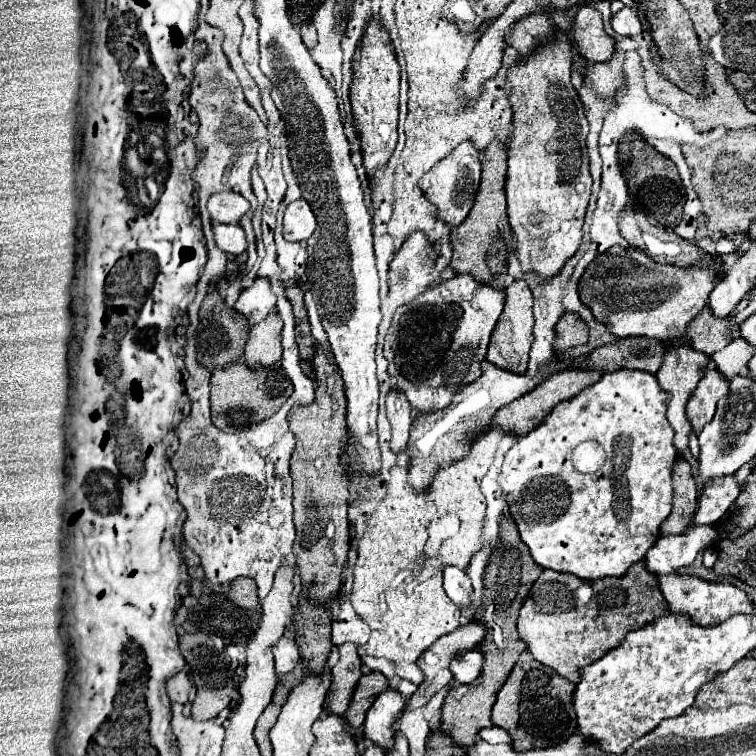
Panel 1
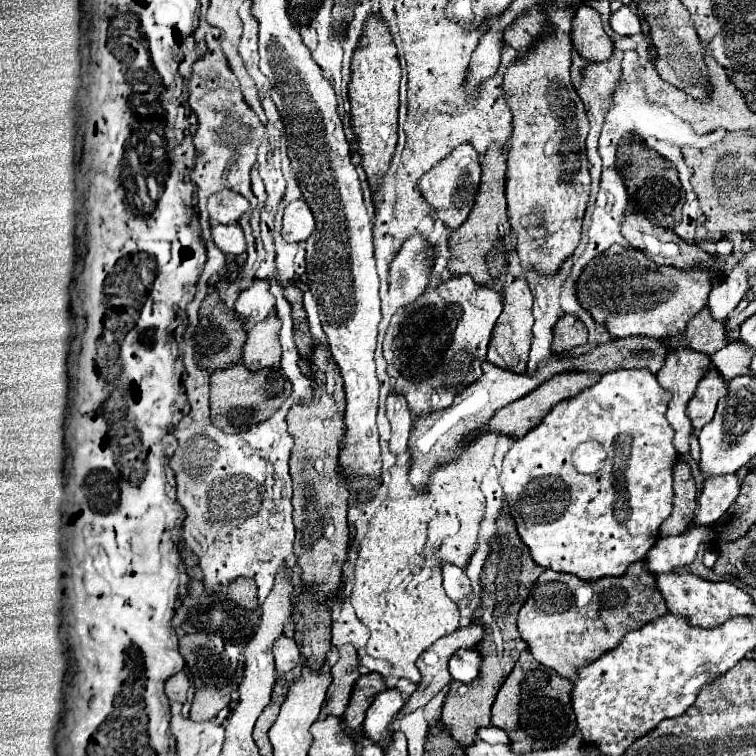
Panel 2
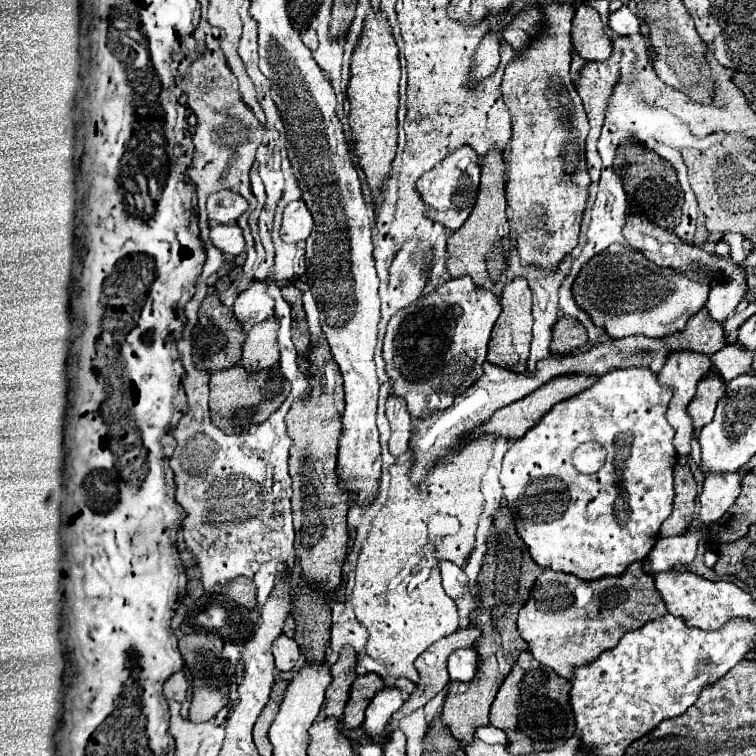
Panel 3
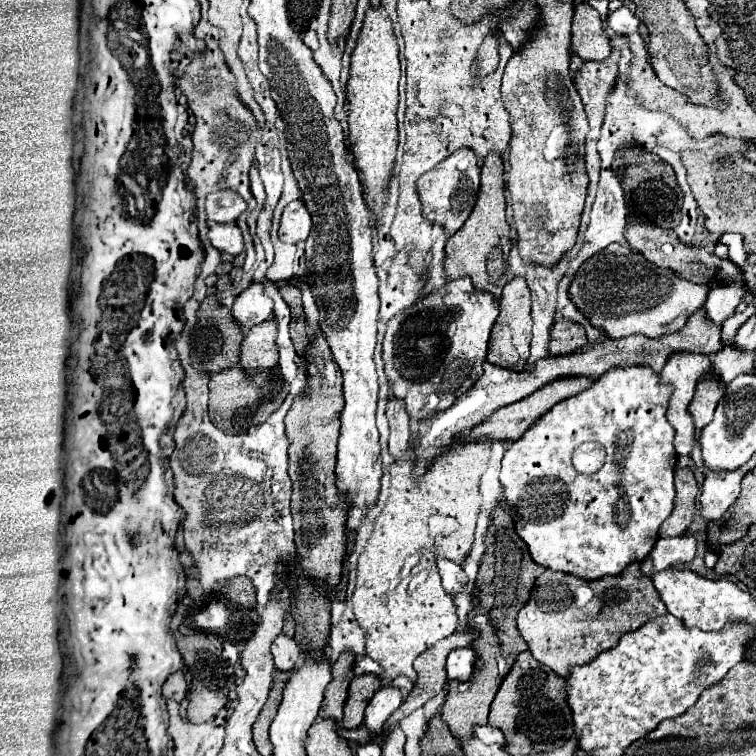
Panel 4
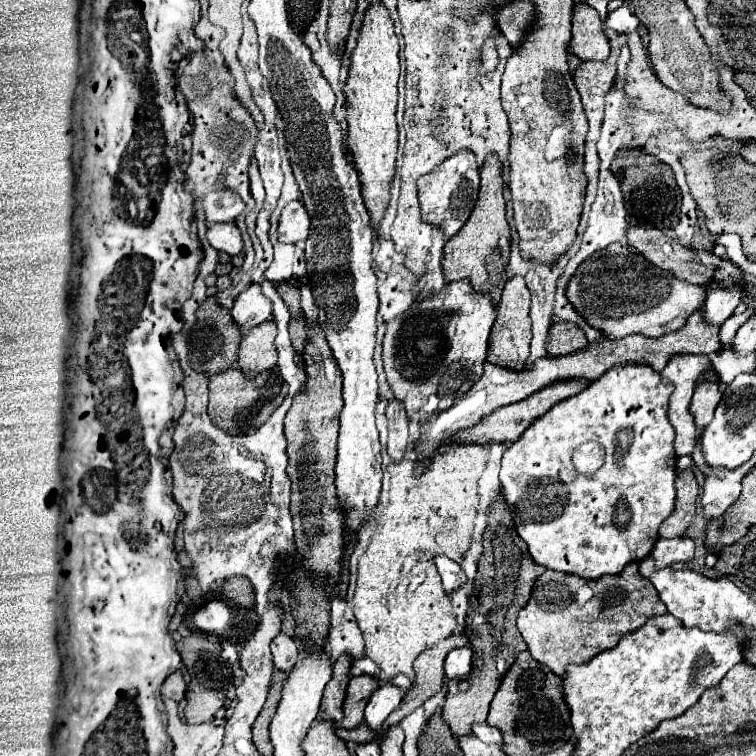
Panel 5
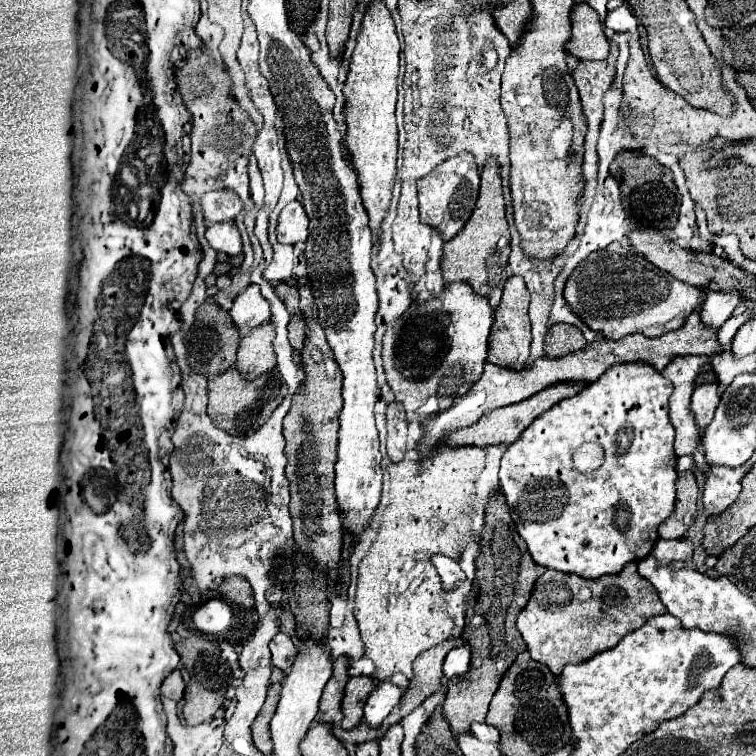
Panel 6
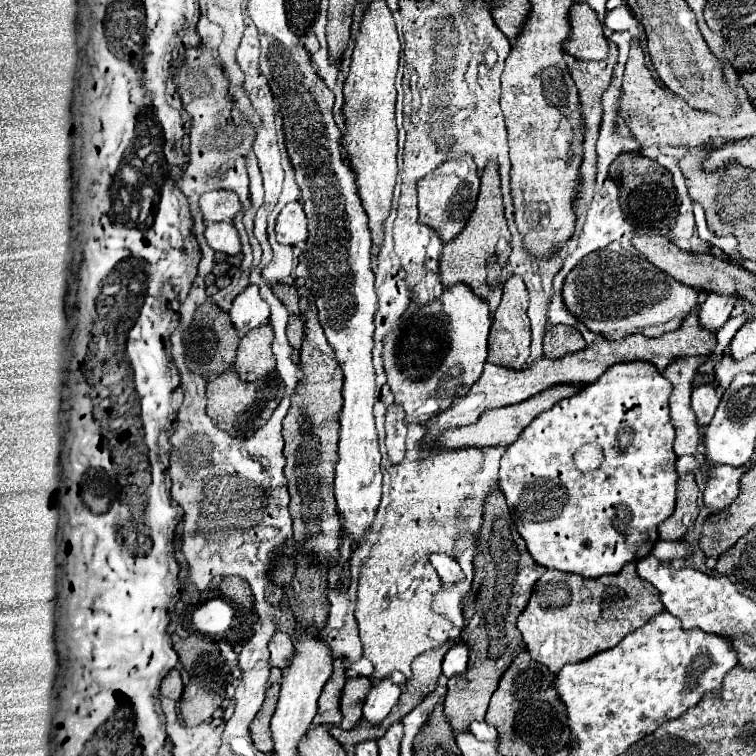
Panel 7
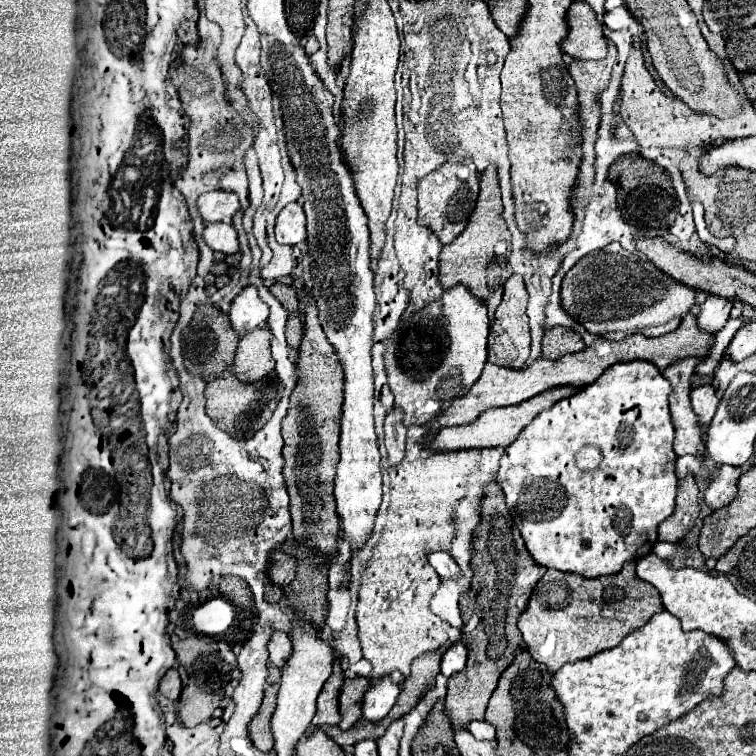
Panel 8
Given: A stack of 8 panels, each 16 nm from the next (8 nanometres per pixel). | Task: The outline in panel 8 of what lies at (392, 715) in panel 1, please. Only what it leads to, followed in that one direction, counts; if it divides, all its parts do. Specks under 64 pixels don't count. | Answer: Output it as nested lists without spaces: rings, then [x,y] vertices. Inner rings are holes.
[[[390,678],[374,680],[372,686],[370,686],[370,690],[364,696],[364,706],[362,706],[364,718],[368,722],[372,722],[372,724],[384,720],[386,714],[396,704],[398,696],[400,696],[400,686],[394,684]]]

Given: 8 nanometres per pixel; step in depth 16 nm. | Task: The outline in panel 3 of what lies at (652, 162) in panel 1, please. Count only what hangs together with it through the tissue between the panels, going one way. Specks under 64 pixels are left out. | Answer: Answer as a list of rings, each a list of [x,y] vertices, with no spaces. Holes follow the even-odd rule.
[[[630,140],[618,146],[616,150],[616,172],[622,174],[624,188],[628,194],[630,212],[640,212],[648,218],[652,218],[662,228],[674,228],[680,224],[682,216],[682,204],[684,204],[684,192],[680,188],[680,182],[676,178],[676,170],[670,162],[660,158],[656,152],[648,150],[638,140]]]

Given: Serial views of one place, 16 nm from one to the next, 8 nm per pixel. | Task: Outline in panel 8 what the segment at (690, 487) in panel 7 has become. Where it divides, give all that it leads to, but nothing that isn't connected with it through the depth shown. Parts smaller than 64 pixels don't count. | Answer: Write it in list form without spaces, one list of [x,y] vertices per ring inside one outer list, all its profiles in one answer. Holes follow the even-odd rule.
[[[686,476],[684,480],[678,480],[676,510],[664,524],[660,524],[658,540],[668,540],[668,542],[682,540],[688,534],[688,530],[694,526],[698,512],[700,512],[698,486],[694,482],[694,476]]]

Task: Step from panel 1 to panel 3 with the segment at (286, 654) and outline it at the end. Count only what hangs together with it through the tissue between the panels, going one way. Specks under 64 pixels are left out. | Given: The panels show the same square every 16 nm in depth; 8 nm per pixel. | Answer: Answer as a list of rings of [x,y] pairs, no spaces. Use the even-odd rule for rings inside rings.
[[[282,634],[276,640],[276,644],[272,644],[272,654],[276,660],[276,670],[278,672],[290,672],[300,658],[300,648],[292,638]]]

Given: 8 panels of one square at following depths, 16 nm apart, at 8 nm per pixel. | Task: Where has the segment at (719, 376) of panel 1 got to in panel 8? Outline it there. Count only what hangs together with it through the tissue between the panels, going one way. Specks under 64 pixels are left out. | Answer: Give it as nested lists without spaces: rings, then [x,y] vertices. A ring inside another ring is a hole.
[[[712,384],[698,386],[690,392],[690,398],[692,398],[692,410],[696,412],[700,426],[708,426],[718,408],[718,396],[714,386]]]

